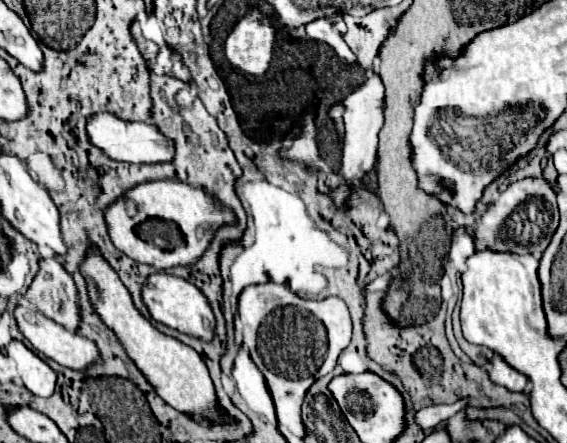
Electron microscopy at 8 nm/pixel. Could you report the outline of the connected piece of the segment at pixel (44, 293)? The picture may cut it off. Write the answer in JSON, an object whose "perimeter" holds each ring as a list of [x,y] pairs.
{"perimeter":[[[48,252],[40,260],[40,272],[26,292],[26,300],[66,330],[76,332],[80,328],[82,308],[78,304],[78,288],[54,254]]]}

